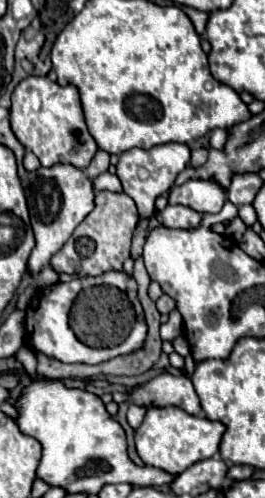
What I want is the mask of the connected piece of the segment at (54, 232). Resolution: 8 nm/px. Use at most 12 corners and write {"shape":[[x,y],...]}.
{"shape":[[71,164],[29,172],[39,274],[93,210],[91,180]]}

